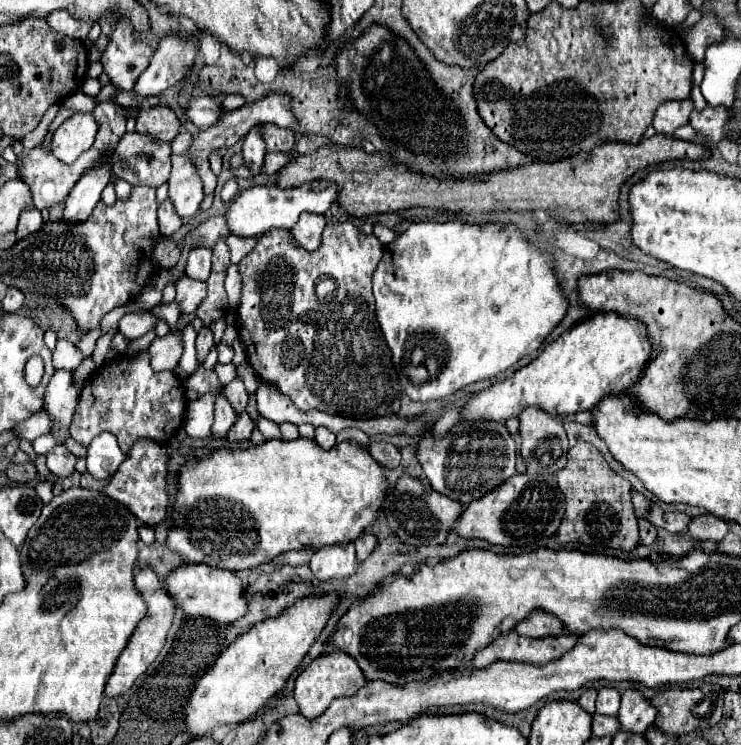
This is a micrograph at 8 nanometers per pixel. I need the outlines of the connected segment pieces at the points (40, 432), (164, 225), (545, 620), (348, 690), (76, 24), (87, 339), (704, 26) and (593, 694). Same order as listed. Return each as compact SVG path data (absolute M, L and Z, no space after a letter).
M40 410L30 416L25 422L19 423L14 429L14 434L25 440L35 440L36 438L49 434L51 430L51 418Z
M169 198L159 204L157 216L159 216L159 230L165 236L173 236L181 228L181 224L183 224L179 214L173 210L173 204L169 202Z
M535 610L515 626L515 631L523 636L529 636L529 638L543 638L543 636L561 634L563 624L557 616L553 616L545 610Z
M331 650L319 658L315 658L295 680L295 692L293 692L293 698L299 706L299 712L313 720L317 716L321 716L329 704L335 700L335 698L341 698L341 696L353 696L357 694L357 690L365 684L365 676L359 668L359 664L355 662L353 656L341 652L341 650Z
M55 10L53 14L47 16L47 20L49 20L49 28L51 30L57 30L57 32L69 36L69 38L75 38L75 40L85 40L89 28L93 26L91 22L75 20L65 10Z
M97 328L95 332L91 330L91 332L87 332L87 334L83 336L83 340L77 344L77 346L79 346L79 350L81 350L85 356L91 356L91 354L93 354L93 350L95 350L95 342L97 342L99 334L101 334L101 330L99 330L99 328Z
M705 14L699 24L695 24L689 30L681 30L681 34L685 38L685 46L687 46L689 54L693 56L693 60L703 62L705 50L713 42L719 42L723 38L723 28L713 14Z
M587 688L577 702L579 702L581 708L585 708L589 714L593 714L595 712L595 698L597 698L597 690L595 688Z

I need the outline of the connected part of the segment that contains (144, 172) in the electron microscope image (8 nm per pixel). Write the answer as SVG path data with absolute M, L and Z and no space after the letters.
M123 134L115 152L113 152L113 174L117 178L123 178L125 182L129 182L131 186L161 186L163 182L167 182L169 178L169 170L171 170L171 144L167 142L159 142L155 138L149 138L147 134Z

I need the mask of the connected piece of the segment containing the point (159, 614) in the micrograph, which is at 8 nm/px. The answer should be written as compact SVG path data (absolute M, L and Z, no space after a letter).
M145 568L141 572L135 574L135 586L137 586L137 592L141 592L143 600L147 602L147 614L145 618L137 624L135 628L135 634L129 638L129 644L125 646L125 650L121 652L121 656L117 658L115 662L115 668L113 668L113 674L107 678L107 684L105 684L105 690L103 694L105 696L119 696L123 692L127 692L133 682L147 670L147 666L159 656L163 644L165 644L165 636L169 632L169 626L171 626L171 620L173 620L173 612L175 612L175 604L173 600L167 596L165 588L163 588L163 580L159 576L155 576L153 570Z

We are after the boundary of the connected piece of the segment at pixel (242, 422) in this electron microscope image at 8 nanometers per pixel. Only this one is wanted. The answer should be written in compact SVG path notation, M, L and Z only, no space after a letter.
M239 414L235 424L229 428L227 432L227 440L231 442L237 442L237 440L249 440L251 438L251 432L255 428L255 422L249 418L249 414Z

